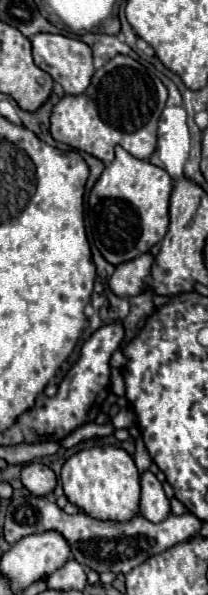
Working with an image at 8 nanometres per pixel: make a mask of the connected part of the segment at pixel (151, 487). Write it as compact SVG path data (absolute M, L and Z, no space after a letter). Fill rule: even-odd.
M145 472L141 476L141 506L139 506L139 514L143 518L147 518L149 522L163 522L169 514L169 500L163 492L161 482L151 474Z

